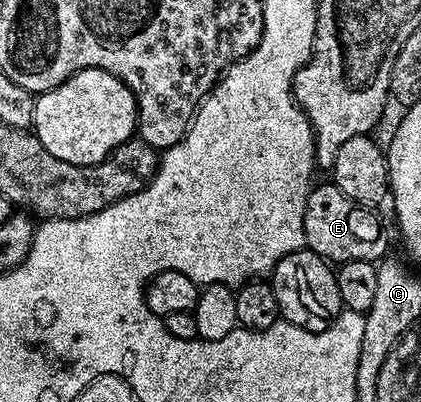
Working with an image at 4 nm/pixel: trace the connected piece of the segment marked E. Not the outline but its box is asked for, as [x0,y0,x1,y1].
[304,182,387,262]

